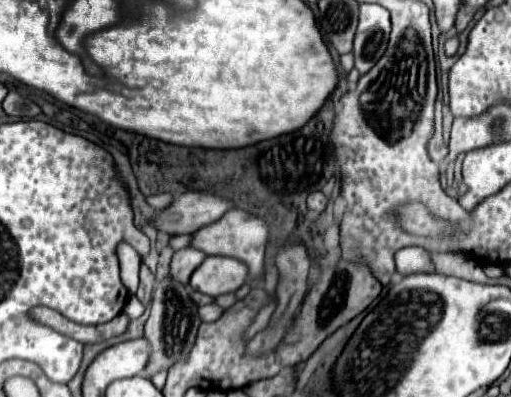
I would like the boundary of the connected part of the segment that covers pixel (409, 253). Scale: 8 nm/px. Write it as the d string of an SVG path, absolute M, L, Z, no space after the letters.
M404 247L396 253L396 269L400 275L436 273L430 253L422 247Z

